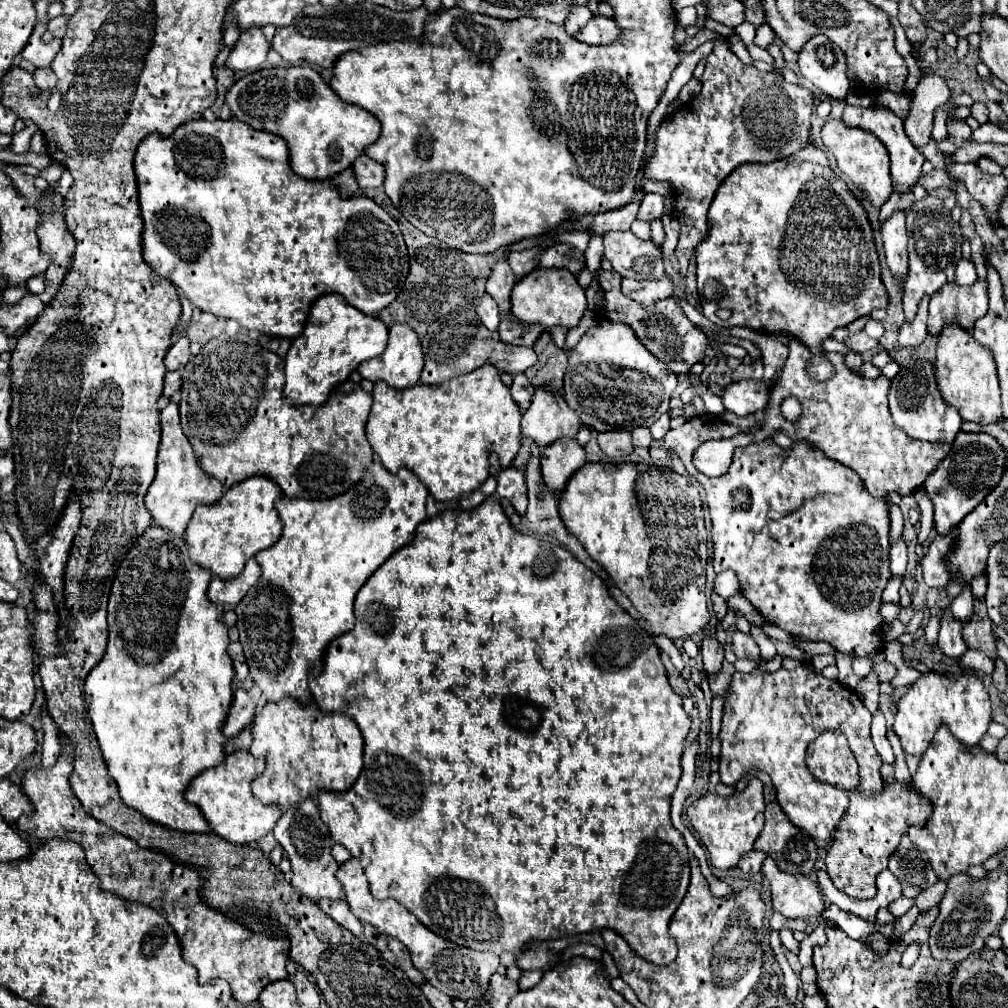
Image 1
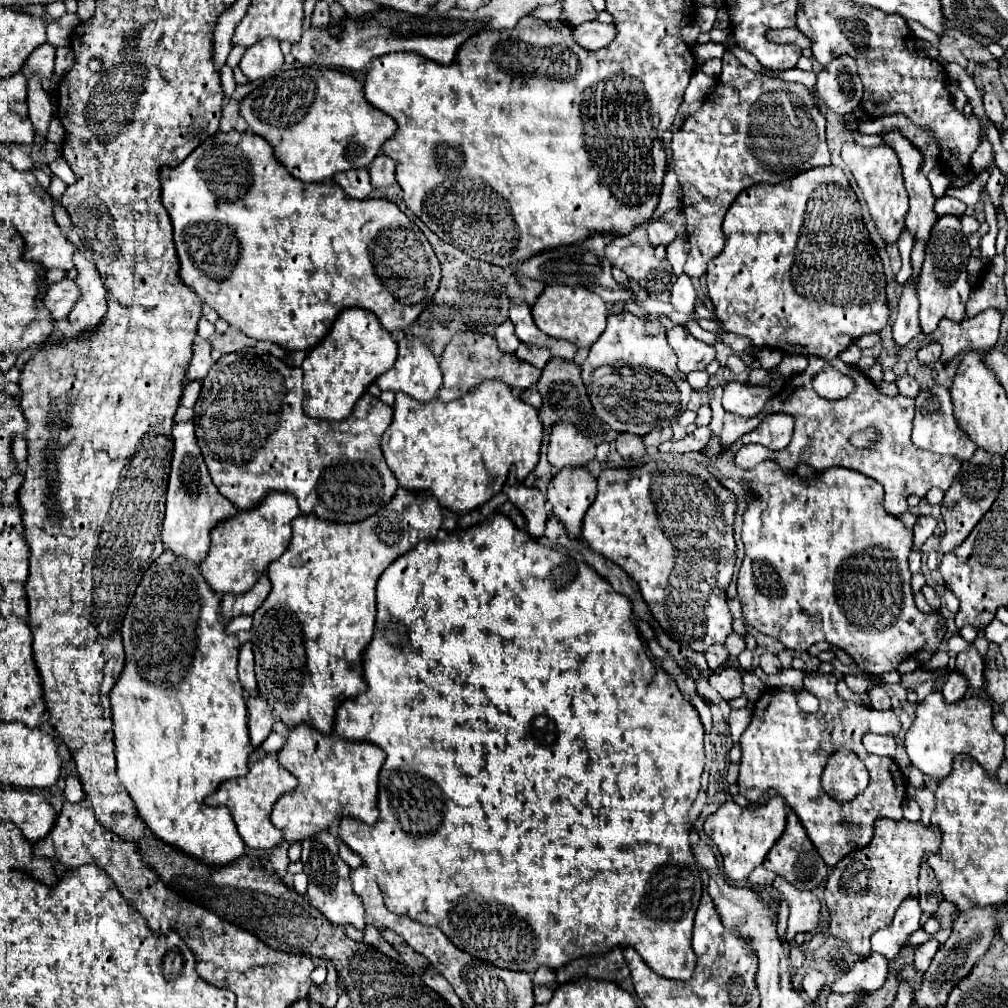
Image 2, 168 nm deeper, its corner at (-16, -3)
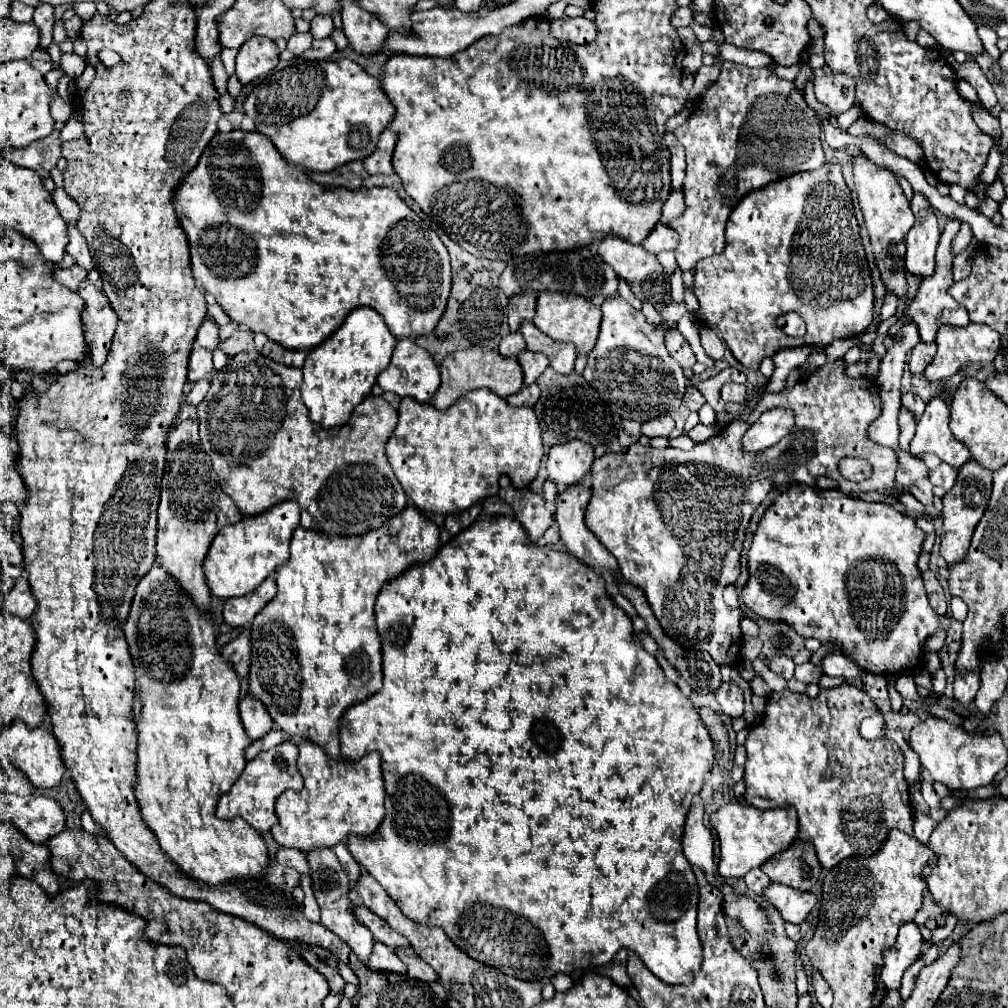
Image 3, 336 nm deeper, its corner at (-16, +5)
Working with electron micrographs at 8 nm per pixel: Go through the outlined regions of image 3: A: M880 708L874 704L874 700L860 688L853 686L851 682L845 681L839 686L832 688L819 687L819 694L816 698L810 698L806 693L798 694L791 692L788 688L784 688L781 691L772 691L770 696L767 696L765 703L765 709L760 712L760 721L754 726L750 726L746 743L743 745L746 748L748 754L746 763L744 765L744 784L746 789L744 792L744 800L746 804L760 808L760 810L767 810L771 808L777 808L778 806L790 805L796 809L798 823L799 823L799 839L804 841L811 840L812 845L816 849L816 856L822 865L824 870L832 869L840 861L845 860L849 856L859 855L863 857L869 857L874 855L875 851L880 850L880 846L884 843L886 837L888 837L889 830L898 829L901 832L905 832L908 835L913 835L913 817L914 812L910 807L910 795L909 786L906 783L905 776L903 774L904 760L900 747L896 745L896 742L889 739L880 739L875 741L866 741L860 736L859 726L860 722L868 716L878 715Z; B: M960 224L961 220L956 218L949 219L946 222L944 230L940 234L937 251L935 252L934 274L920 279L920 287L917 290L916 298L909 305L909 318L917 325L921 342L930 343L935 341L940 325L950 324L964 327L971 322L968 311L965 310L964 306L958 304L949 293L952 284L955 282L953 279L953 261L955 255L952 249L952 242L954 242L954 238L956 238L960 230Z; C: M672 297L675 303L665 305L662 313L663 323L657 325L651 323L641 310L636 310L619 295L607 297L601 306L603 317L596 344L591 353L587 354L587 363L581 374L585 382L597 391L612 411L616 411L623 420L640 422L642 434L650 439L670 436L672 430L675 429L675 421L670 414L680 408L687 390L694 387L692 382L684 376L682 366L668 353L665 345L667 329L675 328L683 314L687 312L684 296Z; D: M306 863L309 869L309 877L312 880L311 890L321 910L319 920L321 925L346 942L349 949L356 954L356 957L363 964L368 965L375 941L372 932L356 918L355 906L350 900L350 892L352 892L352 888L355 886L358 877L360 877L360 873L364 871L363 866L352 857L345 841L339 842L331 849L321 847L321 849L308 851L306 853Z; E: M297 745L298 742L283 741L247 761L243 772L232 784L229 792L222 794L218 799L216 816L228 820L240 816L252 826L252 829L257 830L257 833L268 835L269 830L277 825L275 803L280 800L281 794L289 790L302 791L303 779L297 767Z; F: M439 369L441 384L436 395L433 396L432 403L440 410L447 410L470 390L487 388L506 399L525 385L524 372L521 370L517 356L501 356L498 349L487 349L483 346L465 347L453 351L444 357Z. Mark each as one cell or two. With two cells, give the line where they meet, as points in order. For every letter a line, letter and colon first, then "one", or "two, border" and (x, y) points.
A: one
B: one
C: two, border (669, 415), (667, 413), (660, 414), (640, 424)
D: two, border (331, 848), (347, 873), (351, 888)
E: one
F: one

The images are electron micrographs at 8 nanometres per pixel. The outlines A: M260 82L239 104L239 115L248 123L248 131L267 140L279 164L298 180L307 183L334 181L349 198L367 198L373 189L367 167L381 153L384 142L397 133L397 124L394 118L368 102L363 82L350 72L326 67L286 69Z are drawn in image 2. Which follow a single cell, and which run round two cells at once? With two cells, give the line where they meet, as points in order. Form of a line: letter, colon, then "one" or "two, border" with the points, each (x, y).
A: two, border (366, 167), (346, 169), (336, 173), (331, 180)

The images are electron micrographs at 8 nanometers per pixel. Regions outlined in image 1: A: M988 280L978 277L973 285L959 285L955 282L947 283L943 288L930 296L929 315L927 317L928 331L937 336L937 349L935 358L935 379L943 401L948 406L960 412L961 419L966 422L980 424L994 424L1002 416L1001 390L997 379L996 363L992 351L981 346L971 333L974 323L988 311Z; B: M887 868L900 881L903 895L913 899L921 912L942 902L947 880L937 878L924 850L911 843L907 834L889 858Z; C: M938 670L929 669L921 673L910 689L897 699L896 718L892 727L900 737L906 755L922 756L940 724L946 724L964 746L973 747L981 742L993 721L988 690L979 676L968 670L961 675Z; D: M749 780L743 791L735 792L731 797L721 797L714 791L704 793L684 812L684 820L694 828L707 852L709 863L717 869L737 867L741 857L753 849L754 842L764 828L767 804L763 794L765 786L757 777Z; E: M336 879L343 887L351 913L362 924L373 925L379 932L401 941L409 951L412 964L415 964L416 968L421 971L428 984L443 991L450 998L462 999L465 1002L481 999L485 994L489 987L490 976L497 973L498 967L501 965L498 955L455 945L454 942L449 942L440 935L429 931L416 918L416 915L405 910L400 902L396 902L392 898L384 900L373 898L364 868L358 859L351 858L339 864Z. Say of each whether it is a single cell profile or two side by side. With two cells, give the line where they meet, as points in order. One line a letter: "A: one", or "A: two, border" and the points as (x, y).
A: two, border (970, 332), (953, 320), (949, 321), (937, 335)
B: two, border (938, 880), (926, 887), (914, 899)
C: one
D: one
E: one

